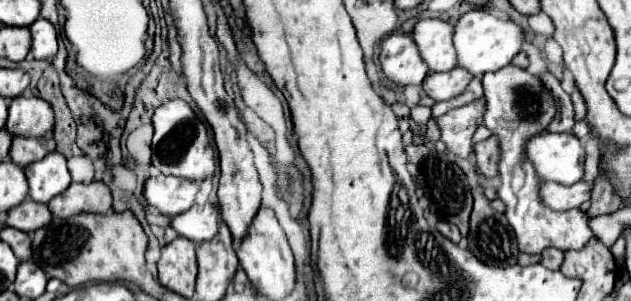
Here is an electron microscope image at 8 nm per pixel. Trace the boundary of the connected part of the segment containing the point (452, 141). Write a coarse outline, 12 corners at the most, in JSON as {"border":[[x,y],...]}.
{"border":[[486,99],[436,119],[448,153],[470,155]]}

